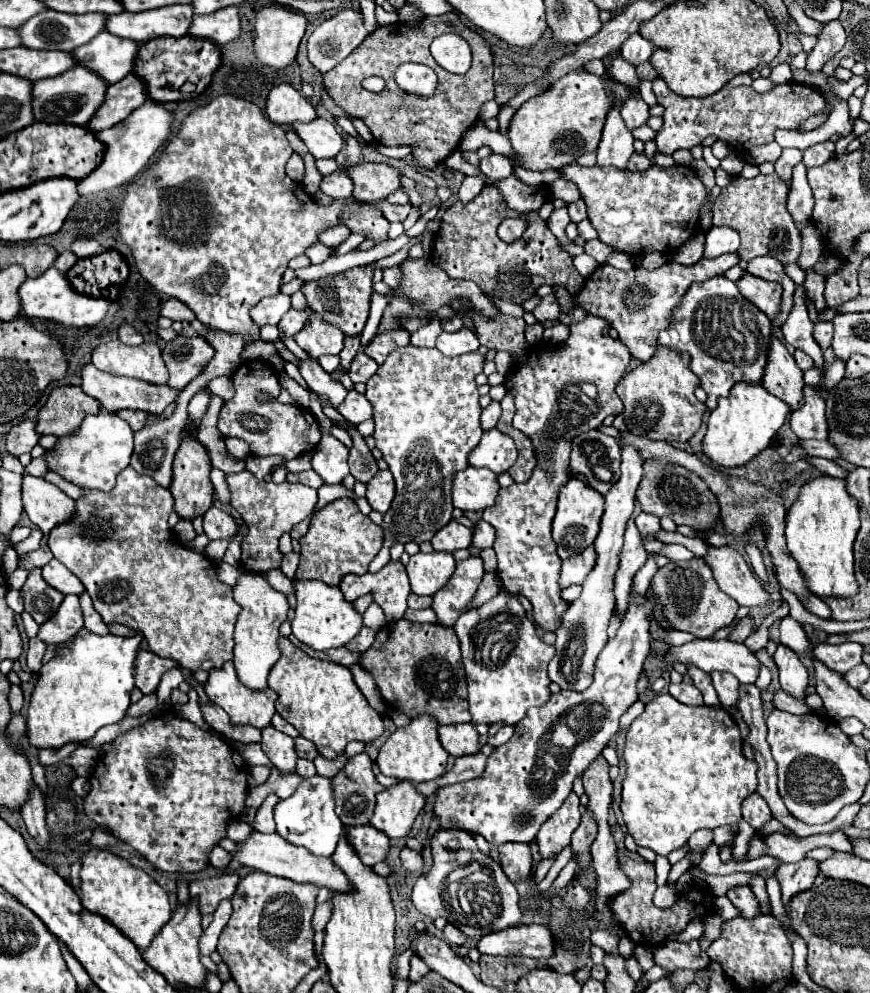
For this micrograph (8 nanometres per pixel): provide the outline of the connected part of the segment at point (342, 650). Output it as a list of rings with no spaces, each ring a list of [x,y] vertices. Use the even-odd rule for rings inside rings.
[[[292,634],[289,636],[289,639],[296,647],[308,653],[308,655],[314,657],[314,659],[332,661],[332,663],[340,663],[340,665],[346,665],[346,667],[352,667],[352,665],[358,663],[358,659],[360,659],[360,653],[358,653],[358,651],[350,651],[350,649],[346,649],[346,647],[338,647],[338,649],[330,649],[330,651],[327,650],[318,653],[318,651],[314,651],[314,649],[310,649],[310,647],[304,645],[304,643],[300,643]]]

